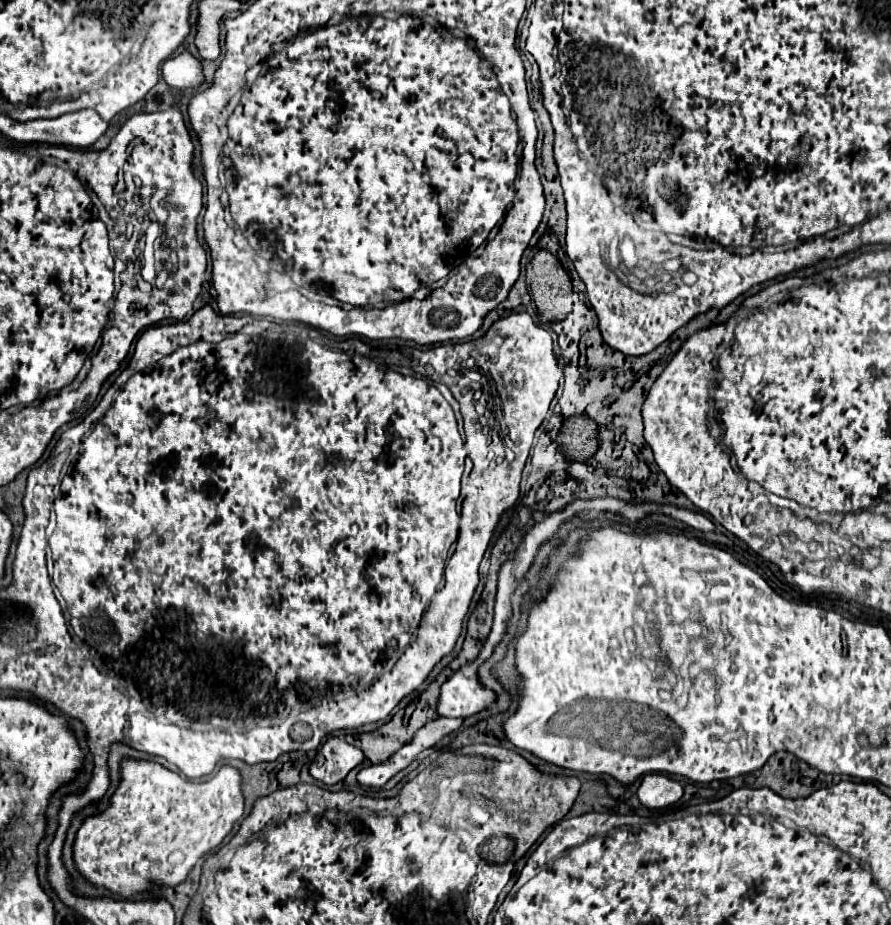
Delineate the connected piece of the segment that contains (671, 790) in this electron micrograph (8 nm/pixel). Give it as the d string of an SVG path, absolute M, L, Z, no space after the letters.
M648 773L638 787L638 799L648 809L664 809L682 797L682 785L666 775Z

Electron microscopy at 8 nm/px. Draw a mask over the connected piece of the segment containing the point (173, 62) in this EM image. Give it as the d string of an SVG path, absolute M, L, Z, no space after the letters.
M184 51L184 53L164 61L162 79L170 81L170 89L174 95L178 95L186 89L196 89L204 83L202 63L188 51Z

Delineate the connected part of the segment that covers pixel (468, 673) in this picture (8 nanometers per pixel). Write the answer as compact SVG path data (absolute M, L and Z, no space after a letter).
M476 659L456 671L440 691L438 713L444 717L470 717L496 703L496 693L484 687L478 677L478 669L486 659Z

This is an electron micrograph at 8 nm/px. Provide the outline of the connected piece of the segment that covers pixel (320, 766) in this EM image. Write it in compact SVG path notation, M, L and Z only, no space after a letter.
M332 737L318 749L318 759L310 767L310 773L318 781L326 785L334 785L340 783L362 761L364 761L364 753L358 747L348 745L340 737Z

